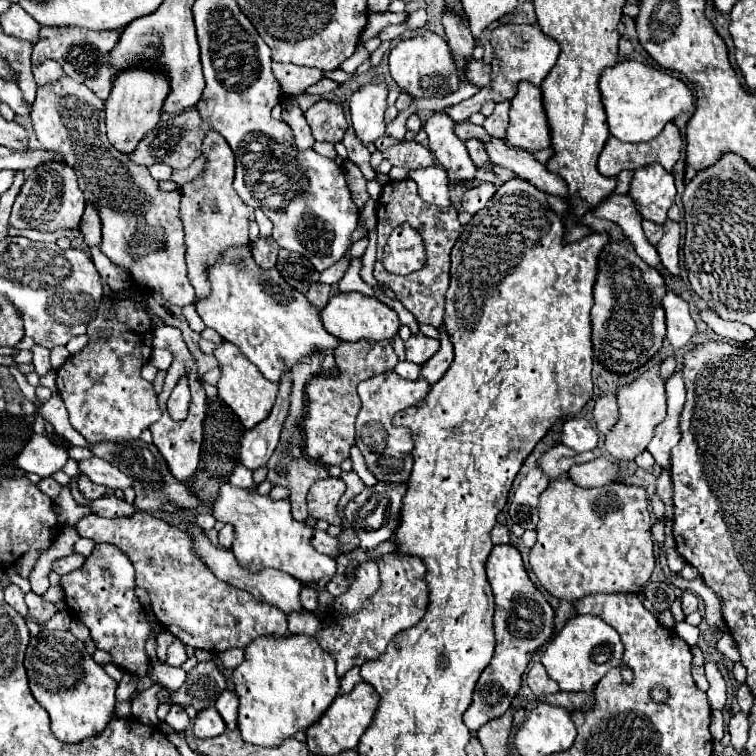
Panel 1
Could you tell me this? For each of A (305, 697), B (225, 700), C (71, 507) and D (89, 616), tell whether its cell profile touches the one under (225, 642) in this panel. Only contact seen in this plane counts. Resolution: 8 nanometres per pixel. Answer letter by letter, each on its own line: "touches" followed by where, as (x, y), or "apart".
A: touches (265, 635)
B: apart
C: touches (82, 517)
D: touches (123, 554)

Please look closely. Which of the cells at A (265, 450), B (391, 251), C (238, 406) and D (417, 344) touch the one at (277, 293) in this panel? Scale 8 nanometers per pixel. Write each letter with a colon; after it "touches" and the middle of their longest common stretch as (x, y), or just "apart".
A: touches (282, 374)
B: apart
C: touches (250, 361)
D: apart

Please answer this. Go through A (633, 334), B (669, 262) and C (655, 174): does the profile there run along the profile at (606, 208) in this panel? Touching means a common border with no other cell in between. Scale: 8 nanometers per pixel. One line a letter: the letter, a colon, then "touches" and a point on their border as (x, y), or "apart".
A: touches (642, 258)
B: touches (659, 260)
C: touches (634, 206)

